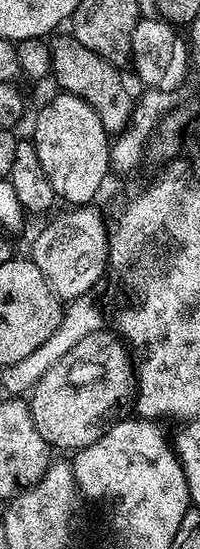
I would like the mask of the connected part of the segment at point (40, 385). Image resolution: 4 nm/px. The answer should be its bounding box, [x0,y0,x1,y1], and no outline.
[28,329,135,453]

